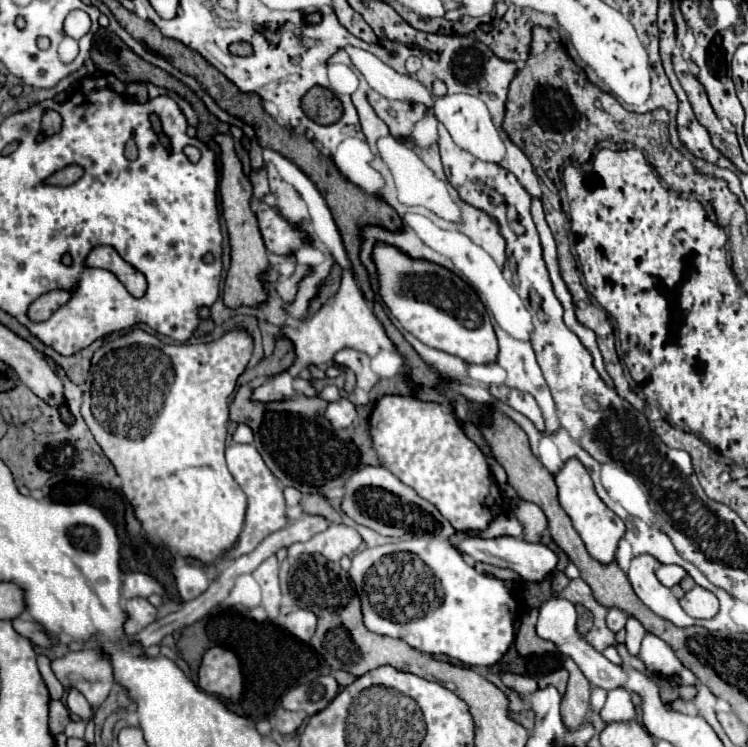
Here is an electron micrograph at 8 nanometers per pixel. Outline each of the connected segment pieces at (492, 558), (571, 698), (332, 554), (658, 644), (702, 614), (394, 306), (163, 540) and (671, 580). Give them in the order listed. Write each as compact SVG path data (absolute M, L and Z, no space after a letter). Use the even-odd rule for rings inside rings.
M498 536L498 538L466 538L460 544L460 552L470 554L478 562L486 562L500 568L514 570L522 580L528 582L542 582L548 572L556 568L558 556L544 544L526 542L524 538L512 538L512 536Z
M566 658L564 668L568 670L570 680L568 680L566 696L561 699L560 714L564 726L572 726L572 730L576 730L576 726L584 722L590 708L590 684L580 672L580 668L574 664L574 660Z
M330 524L324 532L316 534L304 544L292 544L288 548L288 556L300 556L300 554L314 554L320 552L324 558L338 562L342 556L348 556L358 550L362 544L362 538L356 530L344 524Z
M646 634L646 638L642 640L638 658L646 664L646 668L654 670L660 676L670 678L670 676L678 674L684 684L698 684L698 678L688 668L682 666L682 662L674 656L672 648L664 640L656 638L654 634Z
M694 586L690 592L686 592L686 596L680 600L680 604L682 604L684 612L688 616L692 616L692 618L706 618L706 620L710 620L720 610L718 598L712 592L700 588L700 586Z
M376 244L374 260L380 278L380 296L410 334L426 346L454 354L470 364L496 362L498 342L490 316L466 280L432 262L412 260L384 244Z
M132 330L120 336L114 336L106 342L106 346L98 348L92 358L90 376L86 380L84 400L82 400L82 416L94 434L96 442L104 450L104 456L112 462L116 474L122 480L122 494L134 508L134 516L140 520L142 530L148 538L156 538L164 548L168 548L176 556L192 556L194 560L202 562L204 566L216 566L220 554L228 550L228 546L236 546L236 538L244 528L244 514L246 514L246 496L240 486L234 482L232 474L224 462L224 440L226 440L226 426L228 426L228 396L234 392L236 378L244 372L252 354L252 338L246 332L228 332L220 340L212 344L162 344L158 336L146 334L144 330Z
M660 566L660 568L656 570L656 576L658 576L658 580L660 580L664 586L672 588L672 586L676 586L676 584L682 582L682 578L686 576L686 570L680 568L680 566Z

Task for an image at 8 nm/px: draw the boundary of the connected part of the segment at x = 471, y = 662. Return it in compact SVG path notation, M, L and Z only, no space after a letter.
M412 538L398 544L366 548L354 554L350 578L356 584L364 624L370 632L400 638L420 652L448 656L472 668L498 664L514 642L516 616L528 612L528 604L522 600L520 580L500 580L478 574L444 538Z

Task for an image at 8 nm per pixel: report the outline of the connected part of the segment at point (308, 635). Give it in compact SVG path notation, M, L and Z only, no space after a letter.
M292 610L284 616L284 628L302 642L310 642L316 632L316 616L310 610Z

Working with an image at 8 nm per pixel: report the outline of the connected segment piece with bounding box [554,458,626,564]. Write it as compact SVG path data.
M570 458L568 462L564 462L560 472L554 474L554 480L558 486L558 500L564 508L564 512L570 516L570 520L572 520L576 532L580 534L582 542L586 544L586 550L590 552L590 556L602 564L612 562L618 540L624 536L626 528L624 528L624 522L594 492L594 484L588 476L588 470L576 458Z

